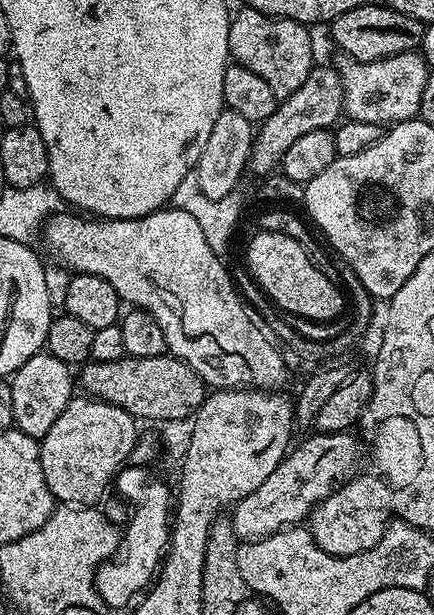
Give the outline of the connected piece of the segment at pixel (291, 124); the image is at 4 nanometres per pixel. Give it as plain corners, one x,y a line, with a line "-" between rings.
315,65
308,80
304,80
304,84
296,88
296,92
281,99
276,112
272,112
272,116
268,116
268,120
264,120
257,127
250,149
249,173
262,174
261,176
274,174
279,169
284,152
288,152
288,148
292,148
292,144
296,144
300,136
308,136
308,132
317,130
330,130
333,122
338,117
341,119
343,114
342,77
333,65

